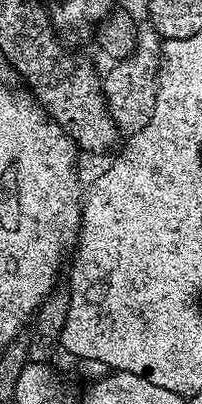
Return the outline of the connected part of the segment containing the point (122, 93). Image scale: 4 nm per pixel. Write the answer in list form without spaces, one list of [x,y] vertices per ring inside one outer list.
[[[148,22],[142,23],[137,29],[137,45],[133,53],[125,60],[116,61],[110,67],[113,69],[107,74],[104,73],[105,101],[109,104],[109,113],[117,123],[118,133],[132,134],[143,130],[143,126],[151,122],[151,114],[155,114],[157,74],[162,43],[153,25]]]

